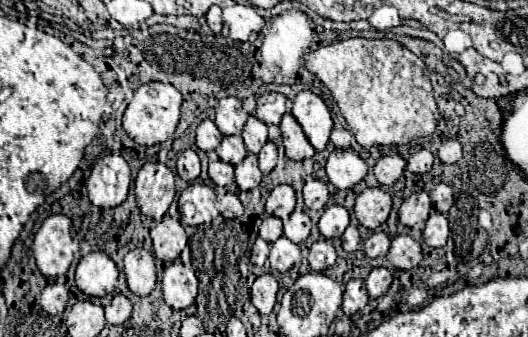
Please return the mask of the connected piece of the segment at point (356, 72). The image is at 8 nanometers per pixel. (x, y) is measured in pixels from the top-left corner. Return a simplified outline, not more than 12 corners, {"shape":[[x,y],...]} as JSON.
{"shape":[[393,39],[307,55],[365,149],[431,135],[425,63]]}

